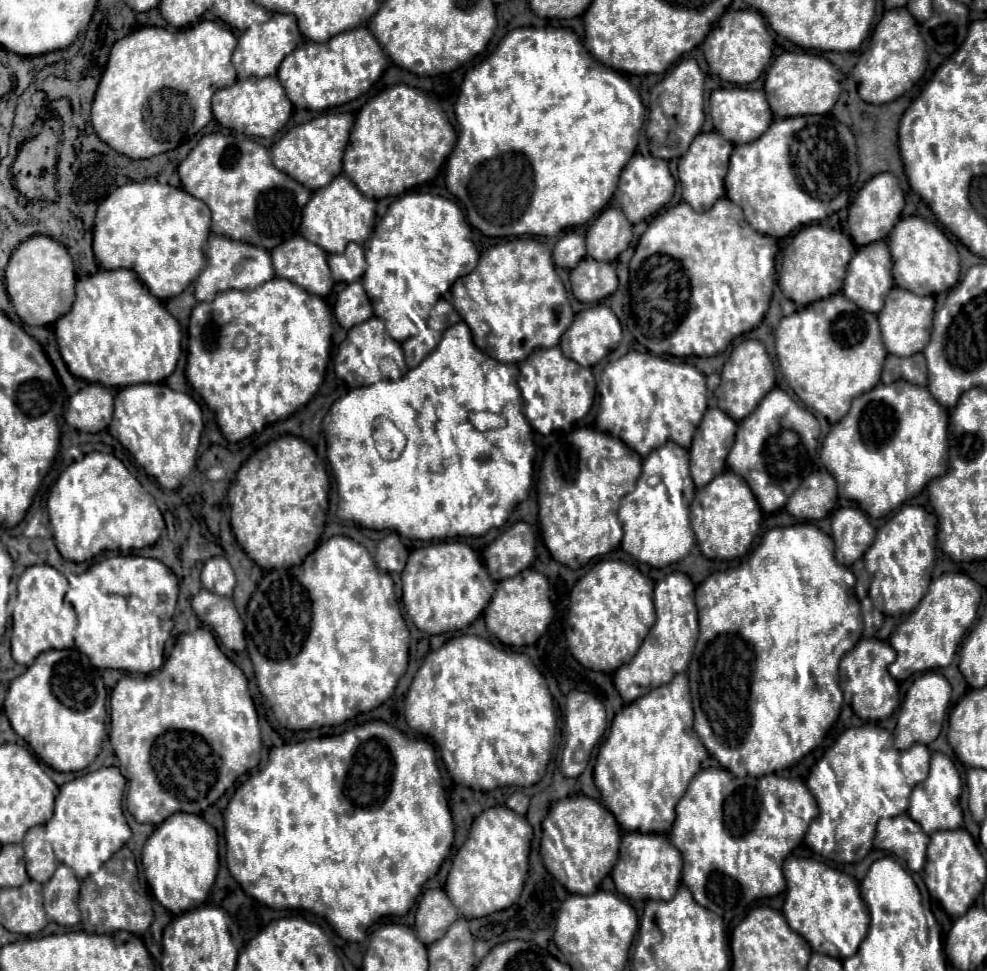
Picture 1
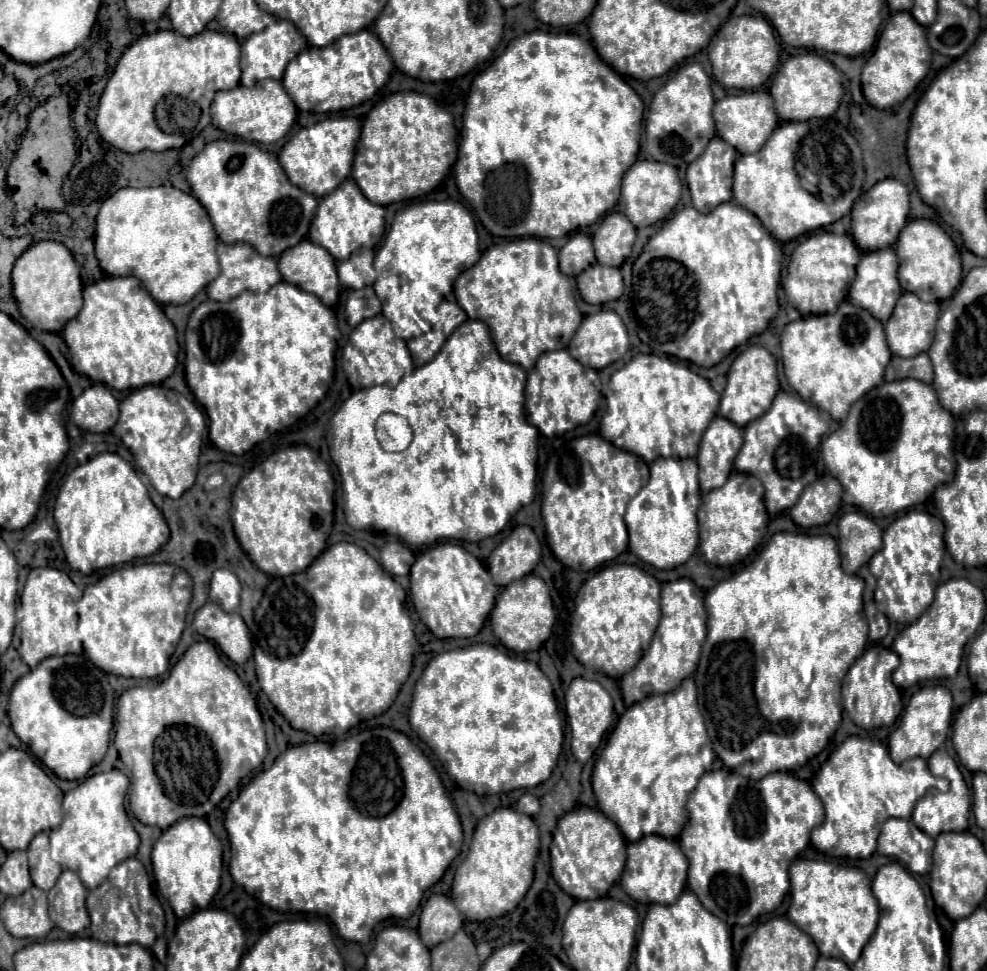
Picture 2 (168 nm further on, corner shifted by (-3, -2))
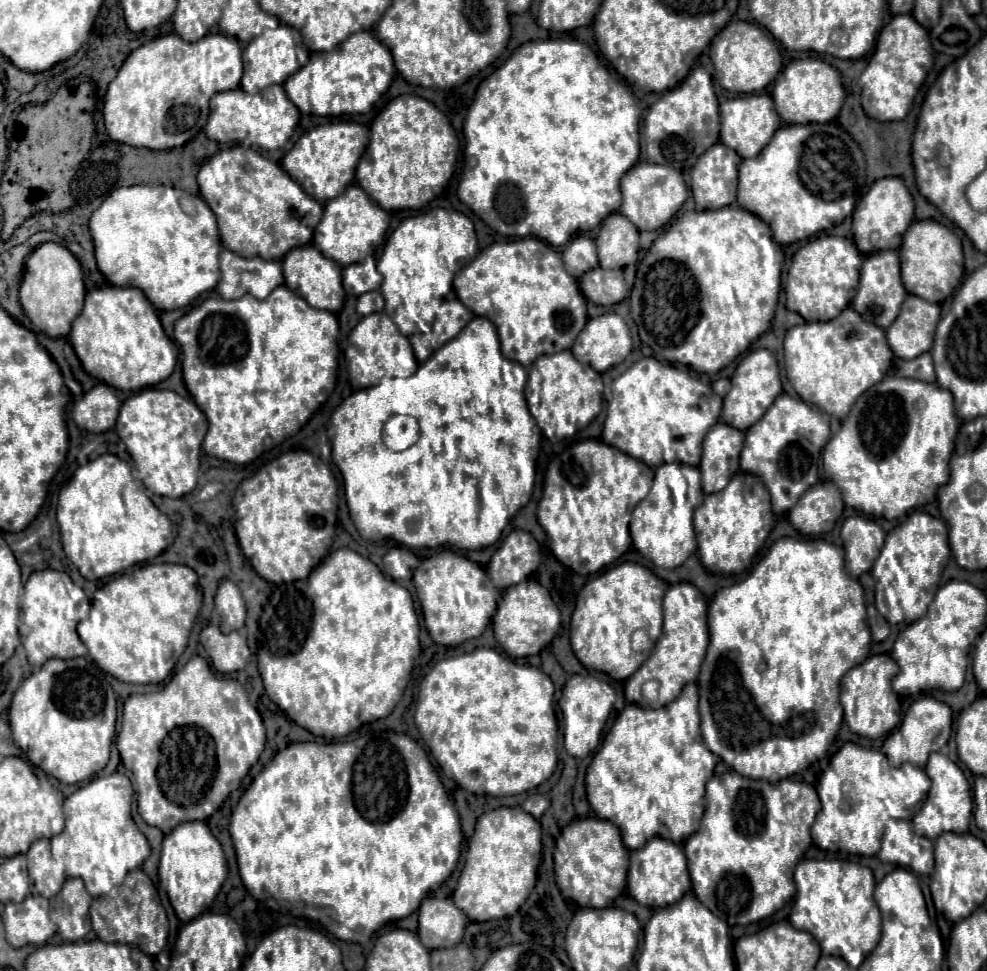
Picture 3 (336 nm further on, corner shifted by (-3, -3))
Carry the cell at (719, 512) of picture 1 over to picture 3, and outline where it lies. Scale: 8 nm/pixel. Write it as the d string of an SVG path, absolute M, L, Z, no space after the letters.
M738 472L724 490L708 494L694 510L697 555L704 568L714 574L740 574L752 564L772 526L774 512L764 482L754 474Z

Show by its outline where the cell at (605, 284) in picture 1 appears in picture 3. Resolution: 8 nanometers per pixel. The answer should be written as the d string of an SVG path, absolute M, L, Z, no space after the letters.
M590 270L580 278L580 290L590 302L598 306L612 306L628 296L622 270Z

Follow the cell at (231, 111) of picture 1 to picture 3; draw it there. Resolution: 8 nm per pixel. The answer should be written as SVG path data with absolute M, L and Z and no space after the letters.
M274 84L274 86L264 88L258 94L248 94L242 88L236 88L236 90L228 90L228 92L220 92L212 96L210 116L204 130L210 140L216 140L220 144L236 142L244 148L256 146L262 150L278 150L294 134L298 120L300 120L300 112L288 100L284 86Z

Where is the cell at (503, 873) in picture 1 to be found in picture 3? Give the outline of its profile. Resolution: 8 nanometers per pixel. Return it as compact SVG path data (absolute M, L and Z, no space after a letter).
M496 808L484 812L474 836L468 842L464 870L452 894L454 904L474 922L510 918L526 902L536 886L536 872L542 860L542 828L532 814L516 808Z

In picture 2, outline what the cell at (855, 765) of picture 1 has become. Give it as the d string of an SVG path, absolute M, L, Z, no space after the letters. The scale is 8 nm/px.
M850 735L812 781L812 789L826 811L822 825L812 829L812 845L830 857L866 859L876 851L878 833L872 831L890 817L910 819L916 801L934 785L936 777L928 771L928 763L922 757L894 763L884 743Z

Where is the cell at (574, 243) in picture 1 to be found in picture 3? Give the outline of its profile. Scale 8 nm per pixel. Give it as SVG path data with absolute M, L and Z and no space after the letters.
M588 236L574 238L568 244L568 248L564 250L562 258L564 258L564 266L566 266L568 274L572 274L574 278L580 278L582 274L586 274L588 270L592 270L592 268L598 266L596 244Z

